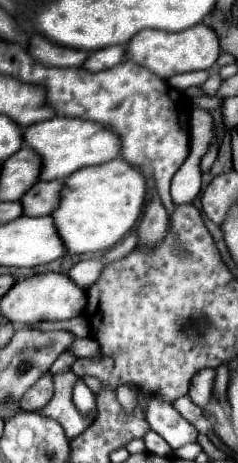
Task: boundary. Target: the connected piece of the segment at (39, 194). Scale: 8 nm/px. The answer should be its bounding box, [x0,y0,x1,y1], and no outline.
[21,181,63,217]

